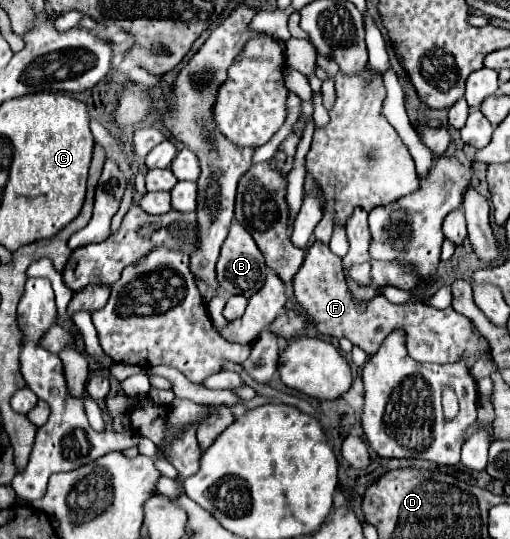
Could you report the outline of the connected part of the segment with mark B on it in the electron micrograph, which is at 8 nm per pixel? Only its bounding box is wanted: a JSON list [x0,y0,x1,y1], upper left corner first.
[216,223,264,297]

